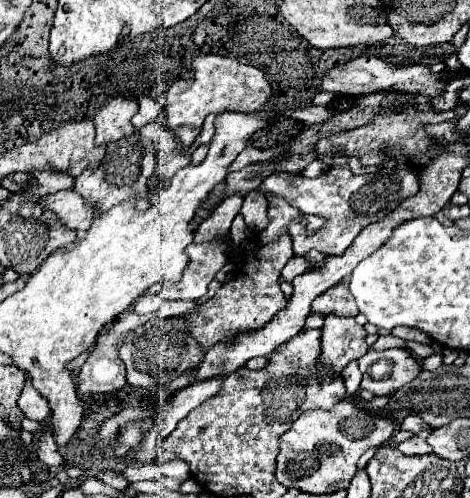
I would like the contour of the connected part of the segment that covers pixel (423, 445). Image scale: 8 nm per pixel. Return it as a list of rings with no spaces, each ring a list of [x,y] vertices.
[[[412,436],[412,438],[404,440],[404,442],[400,442],[400,444],[398,444],[398,450],[400,450],[402,454],[406,454],[406,456],[422,456],[422,454],[432,454],[432,450],[430,450],[428,442],[426,442],[426,440],[422,440],[420,436]]]

